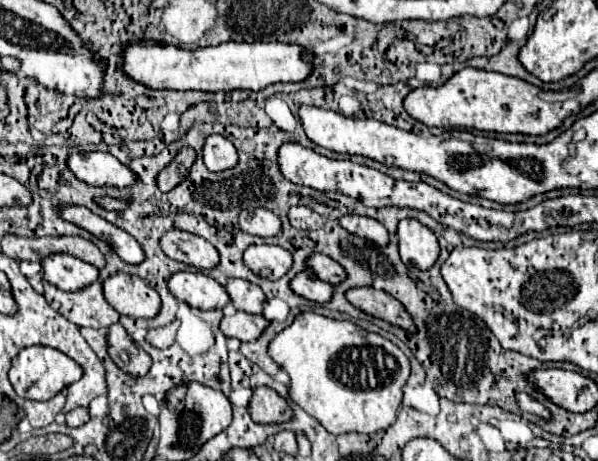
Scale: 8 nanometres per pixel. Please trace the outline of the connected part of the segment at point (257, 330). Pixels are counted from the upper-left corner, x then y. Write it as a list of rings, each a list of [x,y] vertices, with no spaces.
[[[235,312],[233,316],[225,316],[221,320],[221,332],[227,338],[237,338],[241,342],[253,342],[265,330],[267,320],[259,314]]]

